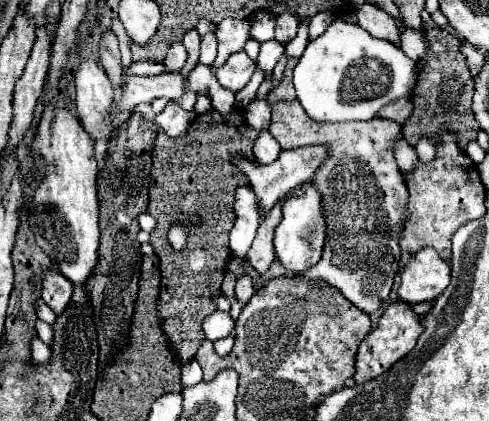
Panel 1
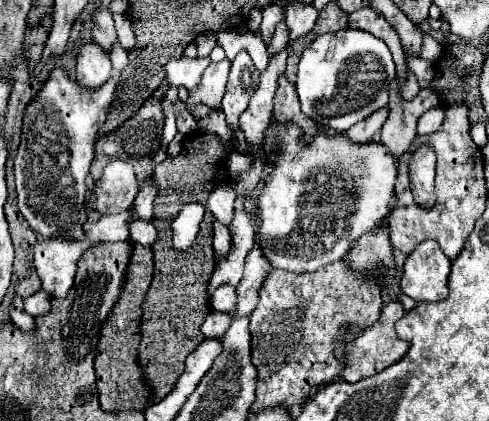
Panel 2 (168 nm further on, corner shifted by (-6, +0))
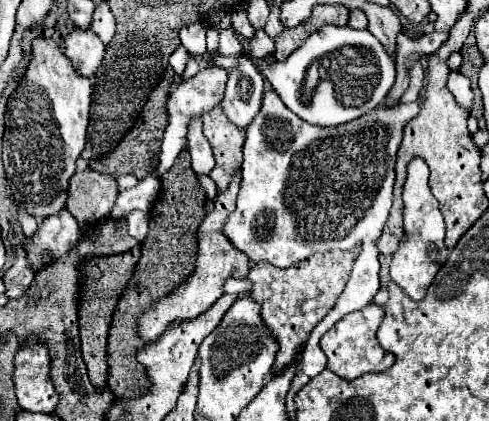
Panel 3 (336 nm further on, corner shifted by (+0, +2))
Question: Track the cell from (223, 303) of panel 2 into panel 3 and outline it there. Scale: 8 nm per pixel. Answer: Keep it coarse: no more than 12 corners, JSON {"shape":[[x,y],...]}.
{"shape":[[229,279],[225,293],[247,295],[251,291],[249,279]]}

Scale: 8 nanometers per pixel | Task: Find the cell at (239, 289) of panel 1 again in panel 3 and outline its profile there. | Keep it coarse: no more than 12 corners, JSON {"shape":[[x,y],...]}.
{"shape":[[241,171],[197,227],[193,273],[137,319],[143,341],[195,319],[251,263],[225,235]]}

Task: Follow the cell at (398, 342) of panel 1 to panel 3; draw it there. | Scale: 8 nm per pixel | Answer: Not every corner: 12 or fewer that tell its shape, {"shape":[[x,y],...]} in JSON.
{"shape":[[369,303],[323,337],[327,367],[353,381],[393,365],[377,343],[383,307]]}

